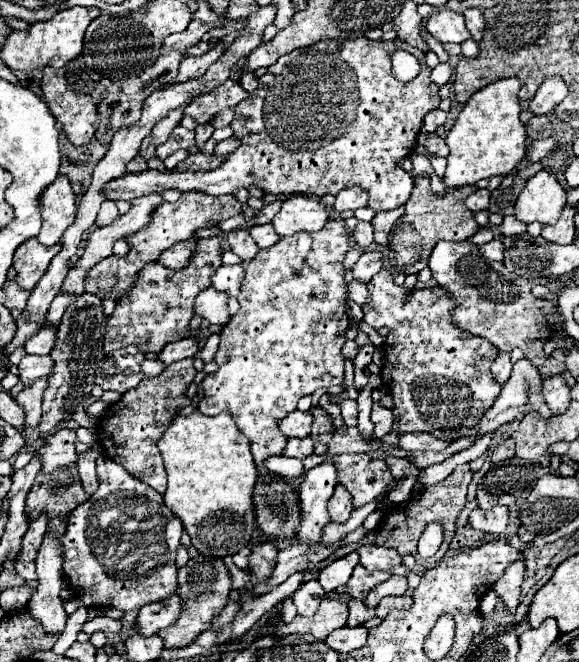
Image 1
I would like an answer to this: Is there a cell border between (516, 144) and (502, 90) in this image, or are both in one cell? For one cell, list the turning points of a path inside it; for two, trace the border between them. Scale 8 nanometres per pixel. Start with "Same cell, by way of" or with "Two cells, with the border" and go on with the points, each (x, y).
Same cell, by way of (501, 131)

